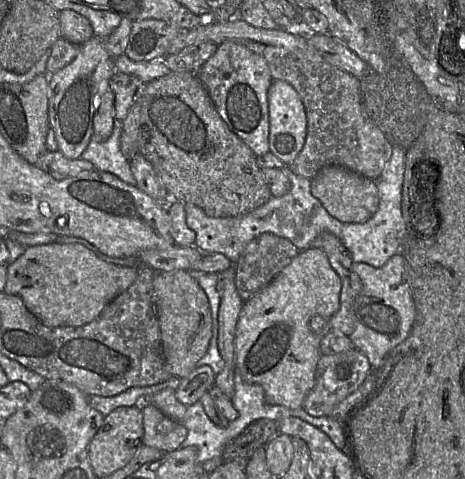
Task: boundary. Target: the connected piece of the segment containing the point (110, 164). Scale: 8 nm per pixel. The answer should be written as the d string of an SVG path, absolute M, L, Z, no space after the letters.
M114 117L114 127L109 138L100 142L91 137L81 158L91 162L96 170L112 173L125 183L135 185L130 163L120 148L121 133L122 122Z

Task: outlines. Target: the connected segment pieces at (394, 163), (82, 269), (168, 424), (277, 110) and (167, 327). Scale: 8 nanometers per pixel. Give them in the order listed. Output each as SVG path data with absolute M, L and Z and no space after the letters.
M393 145L392 155L382 174L376 179L379 192L379 207L376 213L364 223L345 223L340 240L351 254L354 262L382 267L395 254L401 253L408 235L408 224L402 212L402 187L404 182L406 150Z
M79 243L34 245L7 264L4 292L19 296L45 326L82 326L94 320L111 300L125 291L137 274L138 268L106 262Z
M150 404L141 410L143 416L142 444L169 452L180 448L187 436L182 422L164 415Z
M273 80L268 90L269 149L285 165L290 165L301 152L307 135L307 118L297 91L283 80Z
M175 269L156 272L152 285L153 302L159 320L161 346L166 370L184 378L204 356L212 337L212 317L206 293L190 271Z

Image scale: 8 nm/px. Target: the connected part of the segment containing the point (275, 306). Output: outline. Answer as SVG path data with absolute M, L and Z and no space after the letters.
M310 246L300 250L269 284L243 302L236 326L236 366L246 382L263 387L267 404L290 409L302 408L315 383L316 368L321 356L320 342L331 331L331 318L340 308L341 287L341 279L326 253Z

